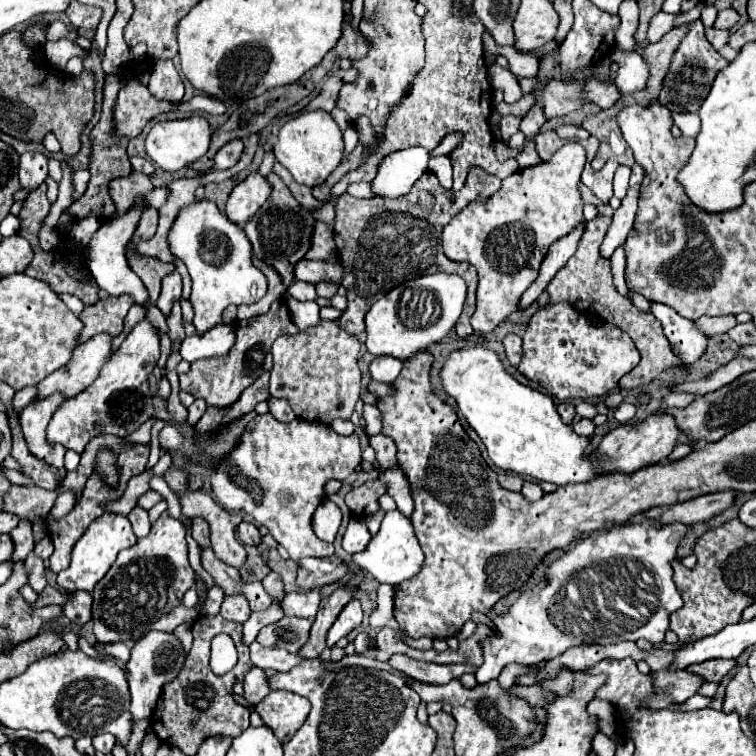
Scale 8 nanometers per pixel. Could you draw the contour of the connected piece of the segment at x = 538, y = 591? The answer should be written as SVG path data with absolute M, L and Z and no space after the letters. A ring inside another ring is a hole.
M644 519L638 525L596 531L576 541L572 549L548 565L546 579L538 587L524 591L506 615L494 617L492 635L480 641L484 663L476 669L476 681L488 683L498 679L508 663L534 667L576 645L594 645L596 641L608 645L638 641L642 637L654 645L662 643L670 625L670 615L682 607L682 597L676 593L676 585L670 579L670 561L676 559L676 551L688 531L690 529L680 523L662 525L658 529L656 521ZM586 569L594 569L600 583L612 585L612 603L598 609L596 621L586 621L582 609L566 597L564 589L568 581Z

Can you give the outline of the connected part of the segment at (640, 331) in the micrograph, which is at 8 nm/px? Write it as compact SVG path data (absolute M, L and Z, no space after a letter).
M596 215L596 219L588 221L584 227L584 233L578 241L578 251L574 253L574 257L554 275L554 279L548 283L548 295L550 295L550 303L570 303L574 305L580 313L590 315L592 311L592 301L594 301L594 319L598 321L606 321L616 325L618 329L626 331L636 349L640 351L640 363L626 375L620 379L620 387L622 389L636 389L642 387L650 381L654 381L654 377L658 373L662 373L668 367L676 367L680 365L680 359L672 353L668 339L662 333L662 325L660 321L656 321L656 317L652 317L652 313L642 313L634 307L634 303L626 297L622 297L614 283L612 283L612 273L610 273L610 261L600 257L600 243L604 241L604 233L608 231L612 217L604 217L604 215Z

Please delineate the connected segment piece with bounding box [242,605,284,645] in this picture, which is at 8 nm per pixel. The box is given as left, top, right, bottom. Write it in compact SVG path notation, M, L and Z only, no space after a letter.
M270 605L266 611L254 611L254 613L250 615L250 619L244 623L242 643L244 643L244 645L250 645L250 643L256 639L258 631L260 631L262 627L266 627L268 623L274 623L274 621L280 619L282 615L284 615L284 613L282 613L282 609L280 609L278 605Z

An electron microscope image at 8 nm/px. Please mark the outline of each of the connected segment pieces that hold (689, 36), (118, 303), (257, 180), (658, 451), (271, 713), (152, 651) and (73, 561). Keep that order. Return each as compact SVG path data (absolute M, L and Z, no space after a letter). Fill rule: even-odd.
M692 23L688 33L684 35L684 41L680 41L680 45L672 57L672 65L668 67L668 77L664 77L664 85L660 89L658 103L668 107L672 113L686 113L686 111L694 113L694 111L698 111L710 93L710 85L712 85L714 77L726 65L728 65L728 61L704 37L704 25ZM700 73L702 73L702 83L698 81Z
M120 295L120 297L108 297L100 299L94 305L84 307L80 313L80 321L84 323L84 329L80 331L80 343L88 341L96 333L108 333L108 335L118 335L122 333L122 321L132 307L132 297Z
M258 171L250 173L242 183L232 189L226 201L226 217L236 225L244 225L260 209L268 193L268 181Z
M656 411L650 417L646 417L638 427L626 425L626 427L612 429L600 441L600 445L596 449L596 457L606 457L604 467L610 473L626 473L626 475L630 475L630 473L638 471L642 467L648 467L648 465L664 461L672 453L678 437L680 437L680 431L676 427L676 421L670 415L664 415L662 411L660 413Z
M272 691L256 707L262 723L274 731L274 735L286 743L302 727L308 717L308 699L288 691Z
M148 631L142 639L138 639L134 643L134 647L130 649L130 659L126 663L126 675L128 675L128 685L130 685L130 693L132 693L130 711L132 711L134 721L148 719L152 715L152 709L156 707L162 685L170 683L172 679L178 677L180 669L184 667L184 661L186 661L184 647L174 633Z
M104 513L102 517L98 517L96 521L90 523L90 527L84 531L84 535L76 541L72 555L70 555L70 567L58 573L58 587L64 591L88 591L92 593L94 585L108 573L108 569L112 567L112 563L116 561L118 551L128 549L136 543L136 535L132 533L132 527L128 523L128 519L124 515L116 515L116 513Z

